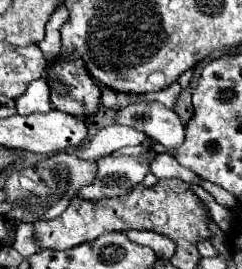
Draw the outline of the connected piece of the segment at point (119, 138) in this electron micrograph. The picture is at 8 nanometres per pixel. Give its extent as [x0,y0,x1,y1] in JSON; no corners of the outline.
[75,125,147,159]

